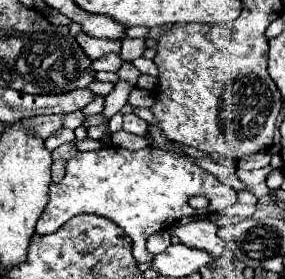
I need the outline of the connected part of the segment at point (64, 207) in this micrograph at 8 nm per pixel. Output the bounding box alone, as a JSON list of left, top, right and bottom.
[36,147,238,263]

